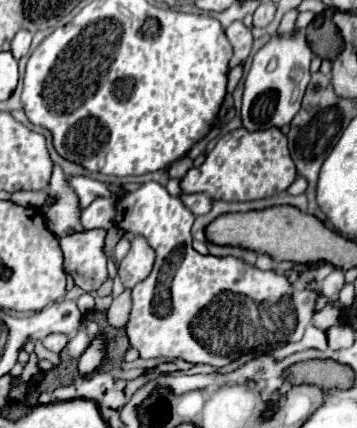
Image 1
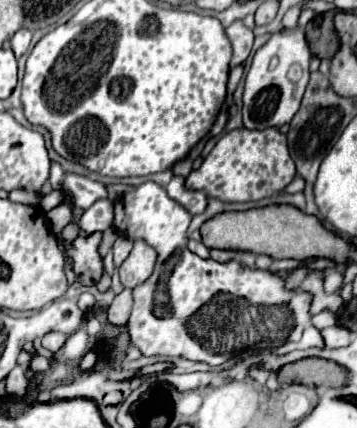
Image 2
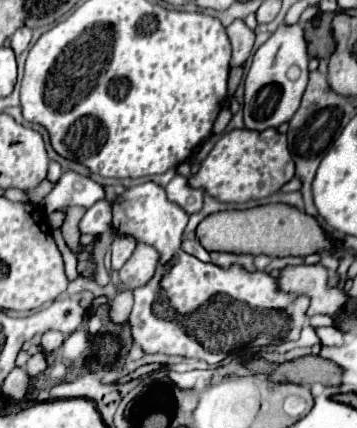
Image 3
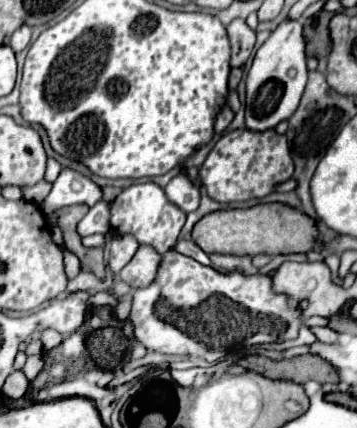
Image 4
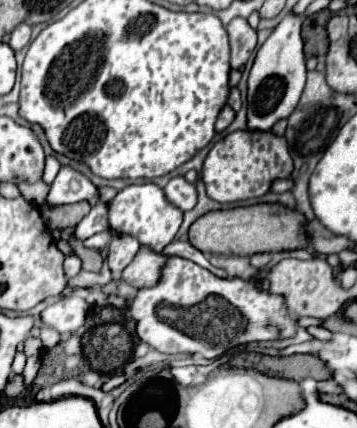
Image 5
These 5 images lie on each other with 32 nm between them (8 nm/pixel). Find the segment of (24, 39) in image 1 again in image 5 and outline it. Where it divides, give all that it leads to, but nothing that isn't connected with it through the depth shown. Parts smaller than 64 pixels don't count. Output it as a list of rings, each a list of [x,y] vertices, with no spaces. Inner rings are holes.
[[[20,24],[12,34],[10,34],[10,48],[12,50],[22,50],[26,44],[30,44],[30,32],[32,32],[32,28],[28,26],[28,24]]]

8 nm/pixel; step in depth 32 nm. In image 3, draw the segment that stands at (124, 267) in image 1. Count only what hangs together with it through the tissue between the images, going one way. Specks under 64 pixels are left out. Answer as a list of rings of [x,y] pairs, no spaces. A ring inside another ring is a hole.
[[[138,242],[132,256],[126,260],[126,264],[120,268],[120,280],[126,288],[134,290],[138,286],[144,286],[150,278],[152,278],[152,272],[156,268],[156,262],[158,262],[158,252],[144,244],[144,242]]]

